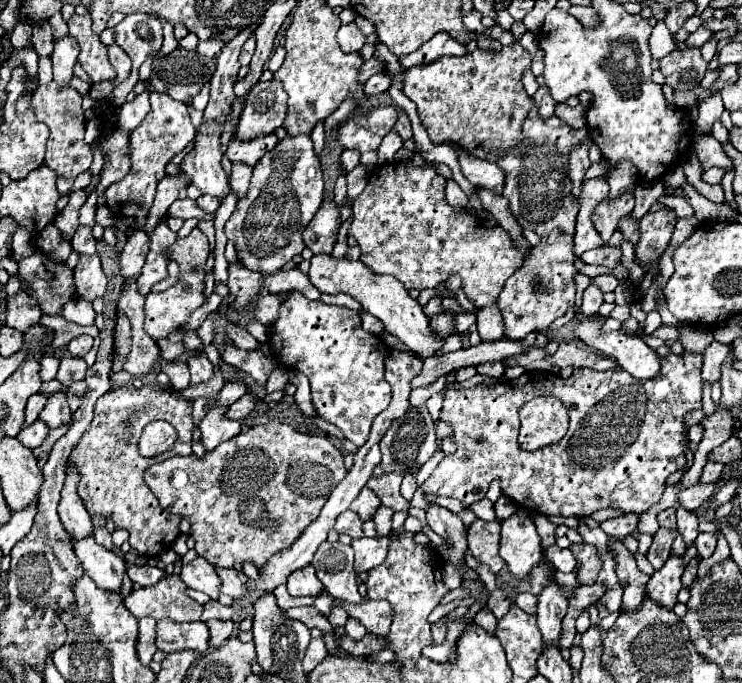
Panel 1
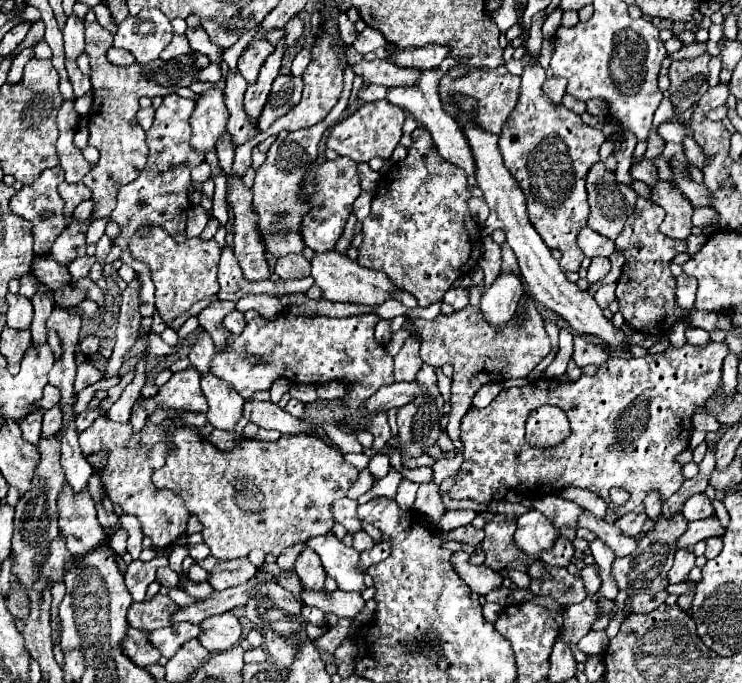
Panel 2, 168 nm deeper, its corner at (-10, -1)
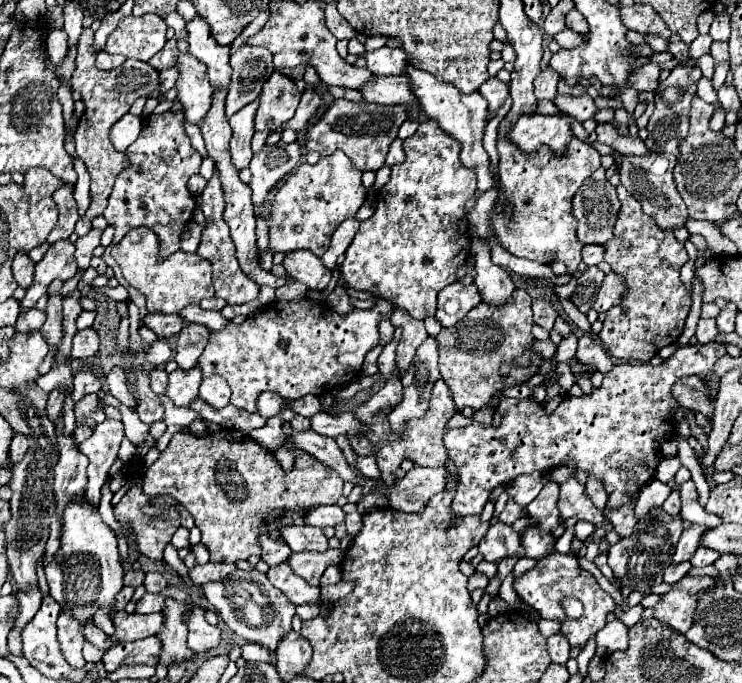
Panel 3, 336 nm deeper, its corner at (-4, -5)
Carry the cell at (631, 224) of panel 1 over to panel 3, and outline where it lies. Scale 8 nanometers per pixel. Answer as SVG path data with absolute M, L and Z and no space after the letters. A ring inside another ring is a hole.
M617 186L617 194L619 194L619 200L621 200L621 208L619 208L619 214L617 214L617 222L615 222L615 226L613 226L613 238L605 244L605 262L611 266L611 270L613 272L617 272L619 276L623 276L625 280L627 280L627 292L625 292L625 296L623 296L623 302L619 304L619 306L615 306L613 310L609 310L607 312L607 318L603 320L603 330L599 332L599 338L601 338L601 342L605 344L605 348L609 350L609 354L611 356L615 356L615 358L619 358L619 360L631 360L631 362L649 362L663 346L669 346L669 344L675 344L677 340L679 340L679 336L681 336L681 332L683 332L683 328L685 328L685 318L689 316L689 310L691 310L691 294L689 294L689 290L685 288L685 284L681 282L681 278L679 278L679 270L681 270L681 266L689 260L689 256L687 256L687 252L685 252L685 248L683 248L683 244L681 242L677 242L675 240L675 236L673 236L673 232L669 232L669 230L661 230L655 222L653 222L653 218L649 218L643 210L641 210L641 204L625 190L625 186Z

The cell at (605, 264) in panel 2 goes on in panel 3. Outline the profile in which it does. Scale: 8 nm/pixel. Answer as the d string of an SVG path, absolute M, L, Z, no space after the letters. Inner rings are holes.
M595 266L595 268L587 268L579 278L577 278L577 288L575 292L571 294L571 302L579 308L579 312L587 314L591 308L593 308L593 302L595 302L595 296L601 288L601 282L603 282L605 274Z

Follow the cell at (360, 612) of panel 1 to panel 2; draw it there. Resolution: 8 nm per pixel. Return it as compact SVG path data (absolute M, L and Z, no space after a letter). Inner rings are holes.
M303 590L301 600L307 606L321 608L323 612L335 614L337 618L357 618L365 606L365 600L359 592L313 592L313 590Z

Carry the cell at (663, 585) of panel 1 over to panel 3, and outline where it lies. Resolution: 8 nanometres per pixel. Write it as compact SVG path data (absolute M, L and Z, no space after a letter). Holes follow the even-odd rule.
M691 524L687 530L683 530L679 544L677 544L677 550L673 554L673 564L689 560L695 554L695 550L701 546L701 536L707 530L709 530L707 526L699 526L699 524Z

